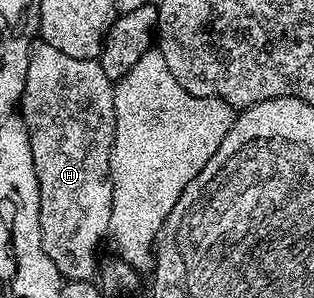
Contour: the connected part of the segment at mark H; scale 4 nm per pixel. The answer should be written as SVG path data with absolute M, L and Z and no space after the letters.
M37 40L28 57L19 112L28 129L34 172L38 176L42 248L46 256L50 256L54 268L58 268L61 279L74 282L91 279L98 270L96 249L100 241L105 241L112 207L110 160L116 135L113 79L102 72L99 61L74 60L74 56L66 56L66 52L58 52L58 48L50 48L50 44Z

